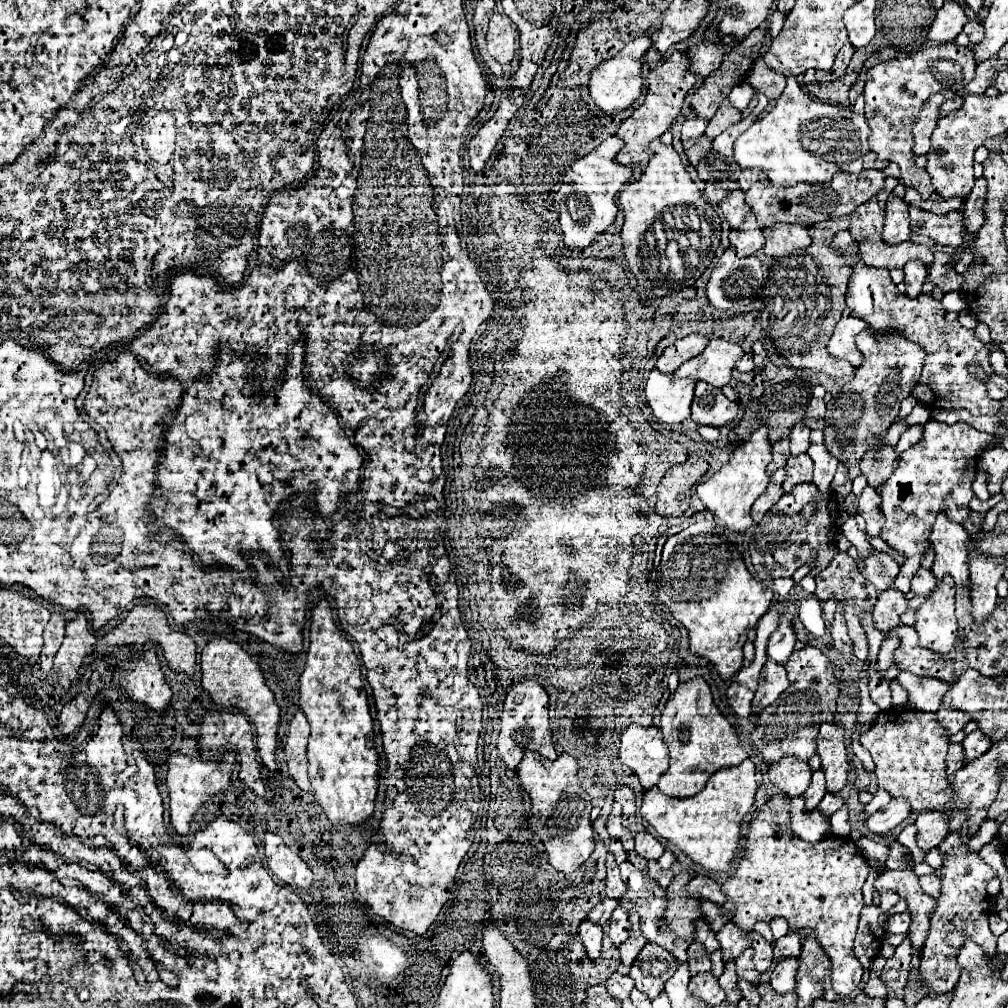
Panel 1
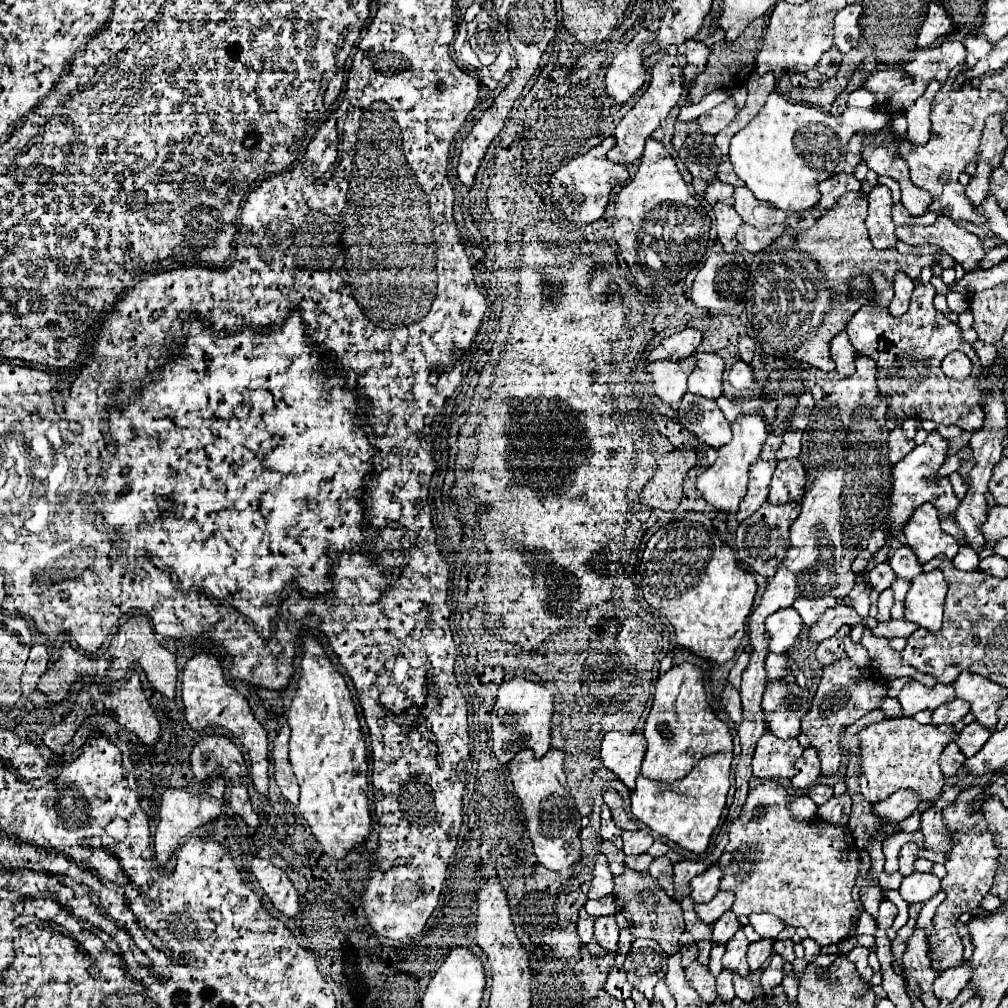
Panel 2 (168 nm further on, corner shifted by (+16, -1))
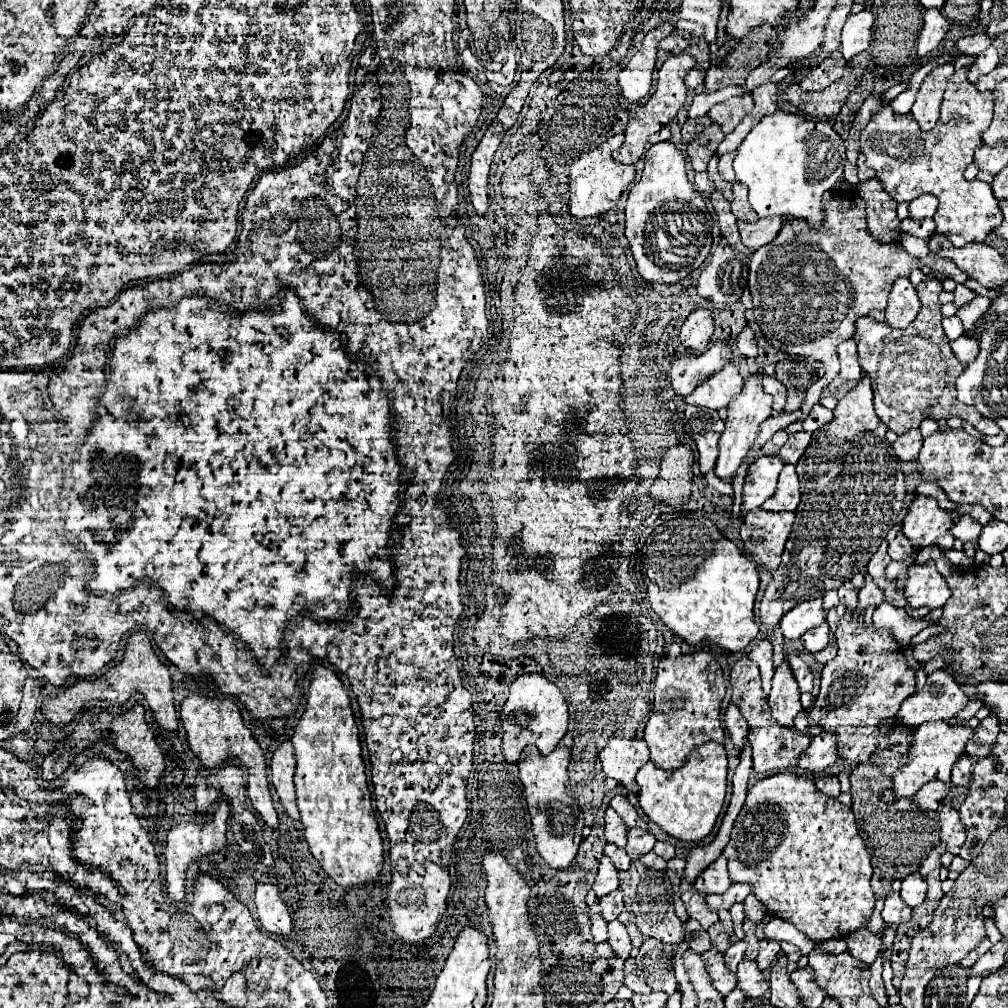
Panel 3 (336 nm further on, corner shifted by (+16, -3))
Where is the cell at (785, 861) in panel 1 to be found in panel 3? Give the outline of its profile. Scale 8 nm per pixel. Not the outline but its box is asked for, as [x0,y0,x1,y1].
[722,772,874,942]

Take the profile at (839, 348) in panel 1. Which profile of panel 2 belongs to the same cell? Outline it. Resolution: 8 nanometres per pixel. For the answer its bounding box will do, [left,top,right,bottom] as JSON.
[832,332,856,376]

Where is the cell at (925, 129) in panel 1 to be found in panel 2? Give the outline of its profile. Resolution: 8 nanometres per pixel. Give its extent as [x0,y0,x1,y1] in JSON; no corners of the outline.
[906,80,940,144]

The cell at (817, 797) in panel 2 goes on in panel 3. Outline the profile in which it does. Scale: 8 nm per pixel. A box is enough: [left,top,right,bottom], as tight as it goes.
[816,776,840,798]

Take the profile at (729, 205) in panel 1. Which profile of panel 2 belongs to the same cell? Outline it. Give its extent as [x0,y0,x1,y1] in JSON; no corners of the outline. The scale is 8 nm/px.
[706,178,734,206]

